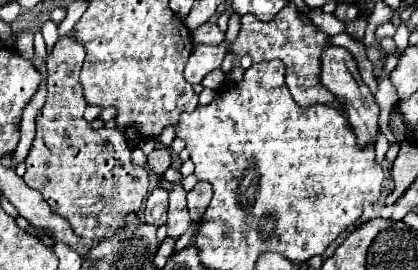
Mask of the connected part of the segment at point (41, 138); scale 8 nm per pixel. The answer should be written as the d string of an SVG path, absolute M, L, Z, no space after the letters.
M61 37L47 57L47 101L41 113L37 115L37 133L31 145L31 151L25 159L27 171L23 175L25 183L37 189L43 199L51 205L53 211L63 215L73 231L87 239L87 241L101 241L105 237L113 237L117 229L125 227L127 215L137 215L147 193L149 193L149 179L145 167L137 167L131 163L131 149L117 129L91 129L91 125L83 119L83 111L87 107L81 85L79 85L79 71L83 65L85 49L73 37Z

